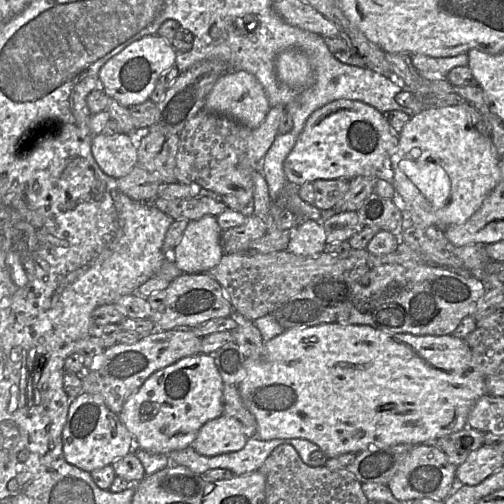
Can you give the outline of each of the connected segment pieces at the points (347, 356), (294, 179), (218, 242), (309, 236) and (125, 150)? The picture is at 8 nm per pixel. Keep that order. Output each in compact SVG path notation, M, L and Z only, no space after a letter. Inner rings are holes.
M326 323L326 324L319 324L319 325L310 326L310 327L291 328L291 329L285 330L280 335L270 339L268 342L264 344L263 352L259 358L257 359L246 358L244 362L244 368L246 370L245 377L239 386L239 390L240 390L240 395L244 405L256 418L257 425L258 425L257 437L261 440L272 440L272 439L280 439L280 438L307 439L313 442L314 444L318 445L320 450L328 458L337 457L339 455L346 454L346 453L361 452L369 448L385 448L385 447L396 445L396 444L419 445L419 444L426 443L426 444L435 445L435 441L438 438L457 432L463 429L464 427L466 427L468 414L471 408L480 397L487 394L484 378L481 372L478 370L478 365L476 364L474 357L472 355L472 352L464 339L457 338L452 334L443 335L443 336L432 336L432 335L416 336L416 335L406 334L406 333L393 334L393 333L383 332L381 330L375 329L368 325L346 325L346 324L338 324L338 323Z
M335 100L315 110L306 120L303 130L286 157L283 169L287 180L297 186L315 180L353 179L369 176L384 179L393 185L390 157L397 150L399 138L379 112L370 105L357 100Z
M215 216L189 221L180 242L166 255L167 260L173 261L183 273L207 273L224 255L222 232Z
M307 220L296 227L286 251L297 256L313 257L326 248L326 235L322 222Z
M96 135L91 149L100 169L115 179L127 175L137 165L137 140L132 135Z

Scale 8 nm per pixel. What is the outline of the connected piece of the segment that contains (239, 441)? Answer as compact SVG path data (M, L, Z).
M223 414L206 422L191 446L203 456L216 456L241 450L247 440L240 422Z

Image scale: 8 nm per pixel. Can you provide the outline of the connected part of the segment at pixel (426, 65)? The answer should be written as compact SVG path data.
M411 54L411 62L418 73L427 80L443 80L451 69L467 66L467 54L453 57L430 57L422 54Z

